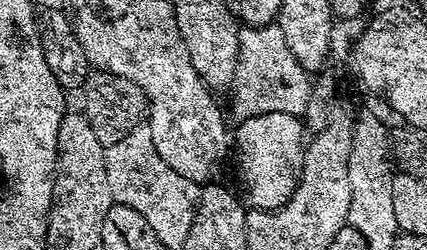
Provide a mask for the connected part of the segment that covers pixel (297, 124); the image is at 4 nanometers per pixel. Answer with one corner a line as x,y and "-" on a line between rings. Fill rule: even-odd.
267,112
236,123
235,158
237,154
241,182
245,185
243,198
254,211
277,210
289,203
290,196
296,190
305,163
306,143
303,138
301,142
301,121
295,114

